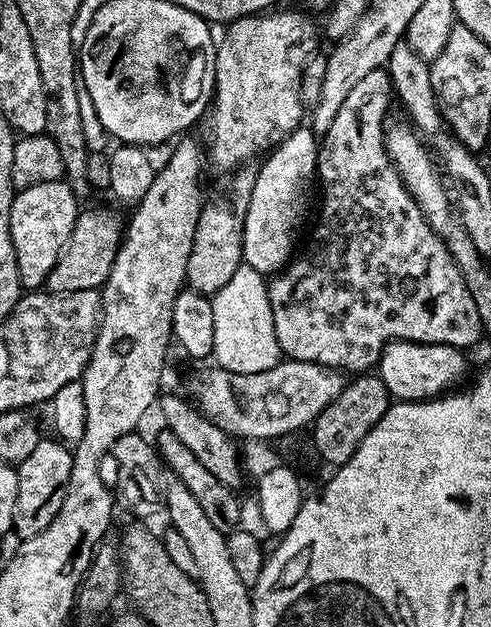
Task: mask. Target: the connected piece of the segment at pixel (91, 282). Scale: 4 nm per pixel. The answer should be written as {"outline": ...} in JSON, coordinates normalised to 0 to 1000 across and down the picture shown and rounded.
{"outline":[[[175,333],[161,338],[147,375],[128,397],[114,426],[98,439],[92,459],[106,467],[153,467],[206,463],[228,432],[228,419],[253,383],[253,352],[224,333]]]}

